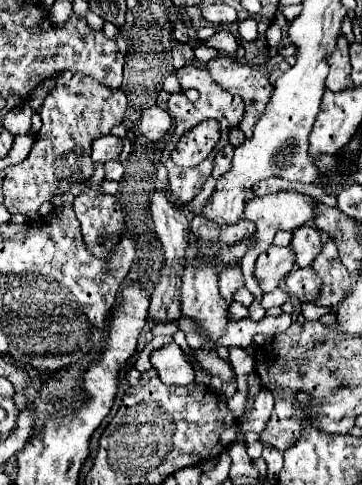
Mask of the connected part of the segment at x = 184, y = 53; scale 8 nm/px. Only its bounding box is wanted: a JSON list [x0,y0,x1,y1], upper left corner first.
[171,37,195,70]

